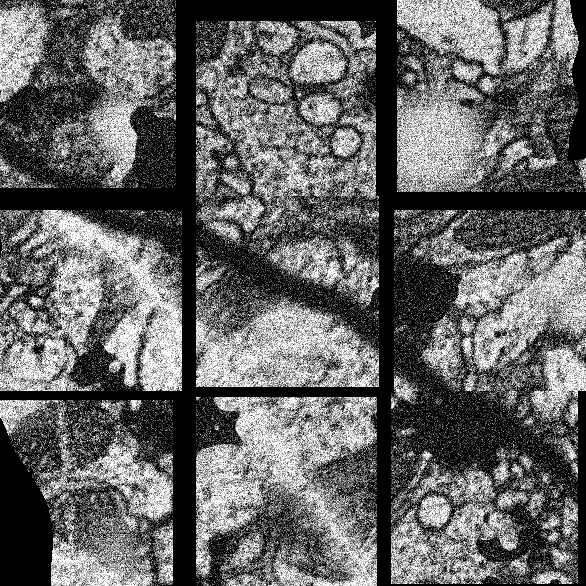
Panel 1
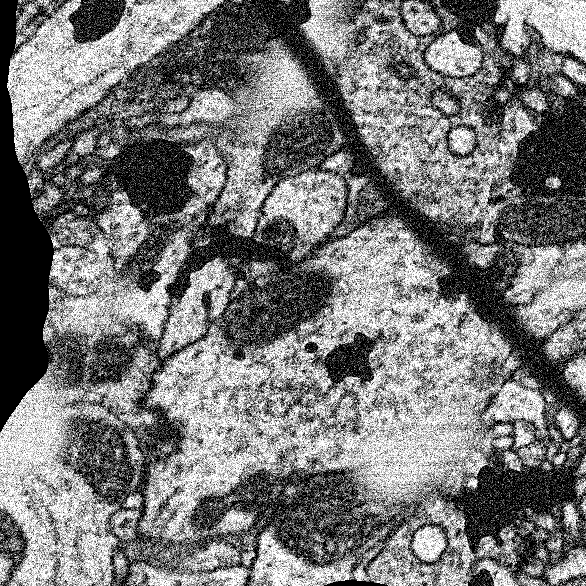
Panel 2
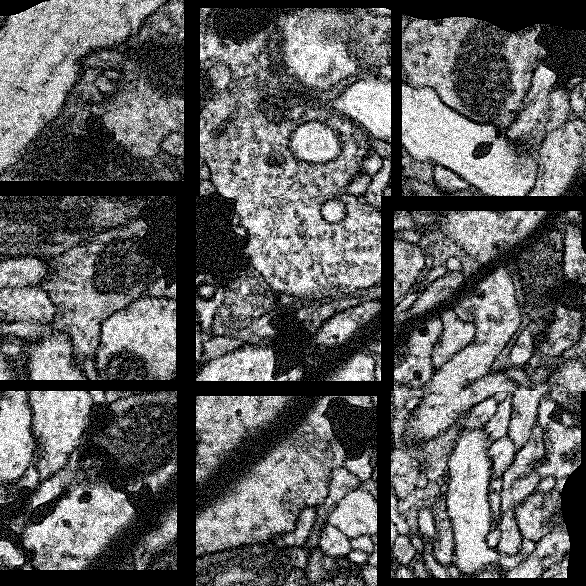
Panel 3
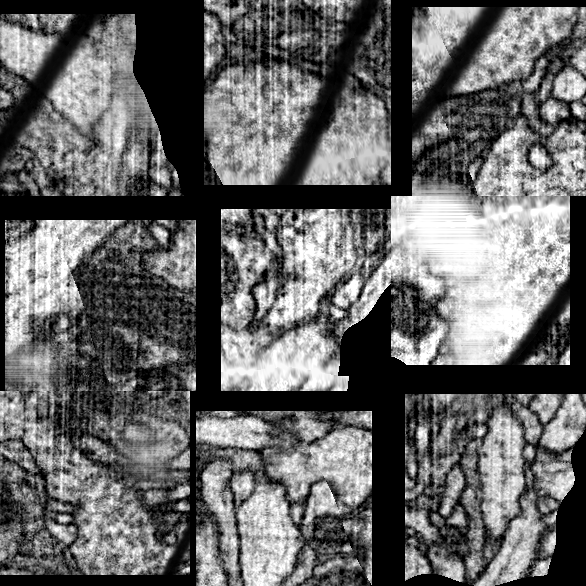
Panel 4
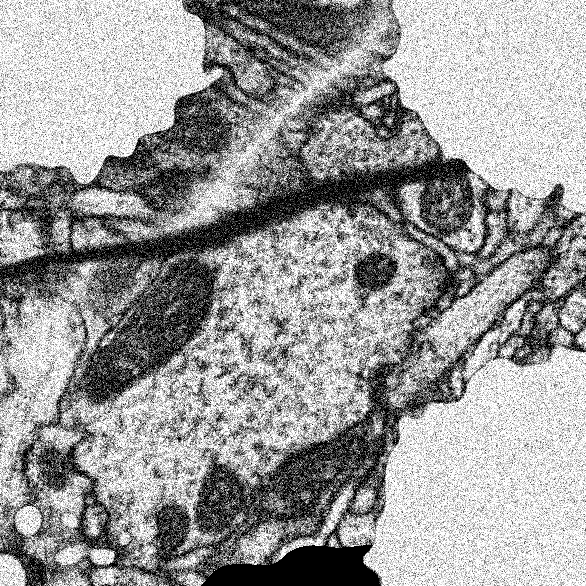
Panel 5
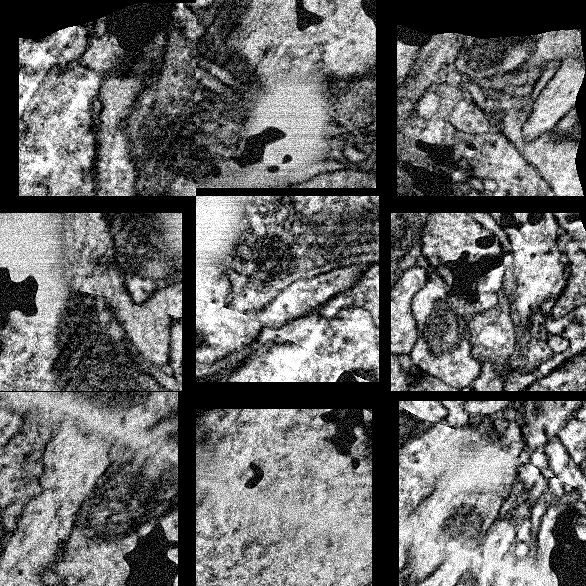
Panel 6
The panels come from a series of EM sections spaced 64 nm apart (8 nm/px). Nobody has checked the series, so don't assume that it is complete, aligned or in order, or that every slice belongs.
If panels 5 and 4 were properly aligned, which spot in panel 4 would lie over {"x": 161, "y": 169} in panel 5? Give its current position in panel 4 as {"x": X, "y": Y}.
{"x": 149, "y": 374}

